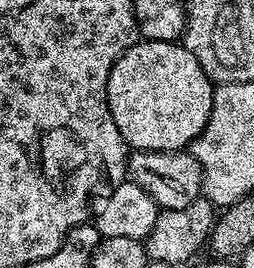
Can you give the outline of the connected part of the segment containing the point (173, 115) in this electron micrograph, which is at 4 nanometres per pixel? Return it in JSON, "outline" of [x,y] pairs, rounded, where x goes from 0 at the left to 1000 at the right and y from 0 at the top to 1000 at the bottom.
{"outline":[[[547,149],[441,243],[417,354],[449,474],[520,563],[736,560],[827,444],[843,310],[717,160]]]}

